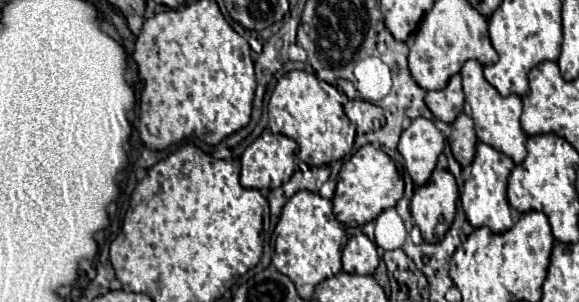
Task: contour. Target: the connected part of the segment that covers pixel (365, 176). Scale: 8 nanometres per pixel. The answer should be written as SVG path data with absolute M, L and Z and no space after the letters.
M367 144L341 166L333 196L333 214L345 226L363 226L375 220L383 210L393 208L403 193L404 181L395 168L395 162L381 148Z

